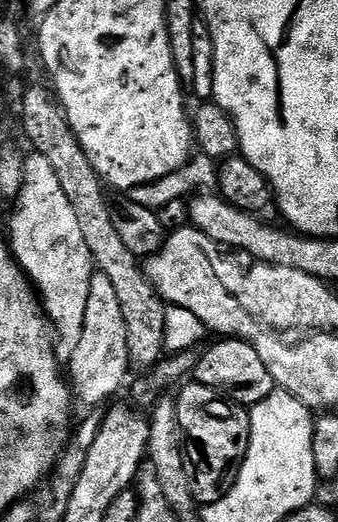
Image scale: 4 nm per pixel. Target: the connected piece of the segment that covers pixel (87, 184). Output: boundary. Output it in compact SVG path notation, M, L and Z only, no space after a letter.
M46 82L43 83L33 84L24 93L23 104L19 107L23 131L31 142L30 150L49 160L51 167L57 172L57 181L61 181L61 189L65 189L69 202L73 204L77 221L81 224L81 233L85 237L85 245L89 245L89 253L97 271L109 277L113 283L126 325L130 362L134 366L139 365L141 369L151 368L165 355L166 304L155 286L148 281L147 272L140 260L129 253L125 241L121 241L117 228L113 226L111 203L107 199L105 184L93 169L81 141L77 141L67 115L63 112L63 104L59 102L54 90Z

